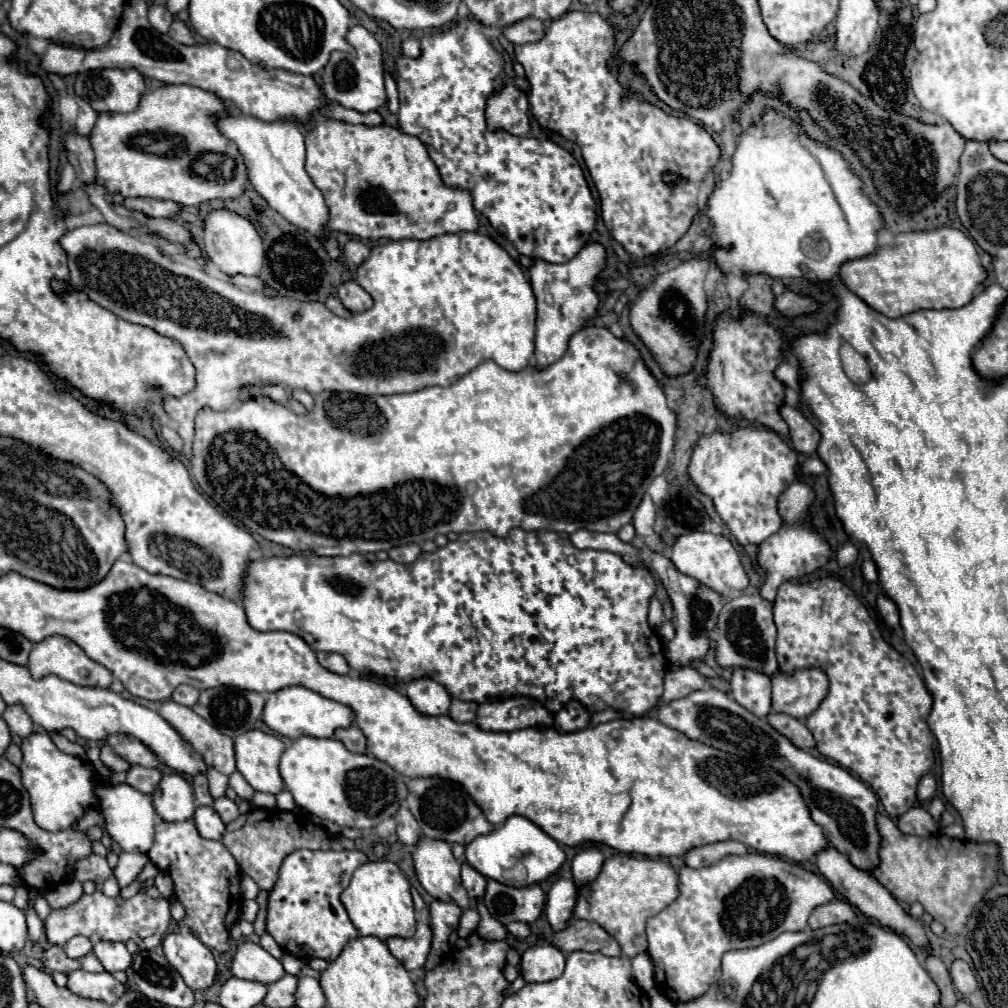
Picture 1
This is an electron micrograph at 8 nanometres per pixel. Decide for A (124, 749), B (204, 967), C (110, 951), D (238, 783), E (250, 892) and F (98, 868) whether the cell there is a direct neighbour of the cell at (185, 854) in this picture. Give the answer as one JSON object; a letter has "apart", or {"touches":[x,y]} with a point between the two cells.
{"A":"apart","B":{"touches":[197,938]},"C":"apart","D":"apart","E":{"touches":[240,887]},"F":"apart"}

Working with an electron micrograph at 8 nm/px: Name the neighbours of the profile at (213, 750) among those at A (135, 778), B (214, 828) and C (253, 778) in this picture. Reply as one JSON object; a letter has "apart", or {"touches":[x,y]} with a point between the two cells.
{"A":"apart","B":"apart","C":{"touches":[234,754]}}

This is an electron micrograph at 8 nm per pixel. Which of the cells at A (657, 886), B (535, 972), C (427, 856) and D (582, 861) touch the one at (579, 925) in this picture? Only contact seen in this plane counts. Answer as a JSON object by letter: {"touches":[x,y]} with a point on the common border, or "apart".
{"A":{"touches":[603,929]},"B":{"touches":[558,947]},"C":"apart","D":"apart"}

